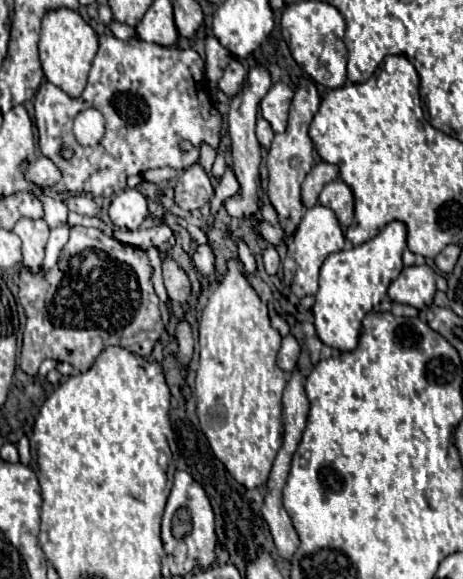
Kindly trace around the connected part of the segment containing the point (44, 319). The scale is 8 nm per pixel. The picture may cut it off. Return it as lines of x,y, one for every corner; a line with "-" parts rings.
71,227
69,241
51,273
33,273
29,269
19,273
19,301
27,317
21,347
21,369
27,375
37,375
41,361
53,359
67,361
77,371
85,373
95,363
95,357
99,357
99,353
109,345
133,351
137,357
149,357
153,345
163,333
159,299
155,295
151,275
153,267
143,249
119,243
97,227

